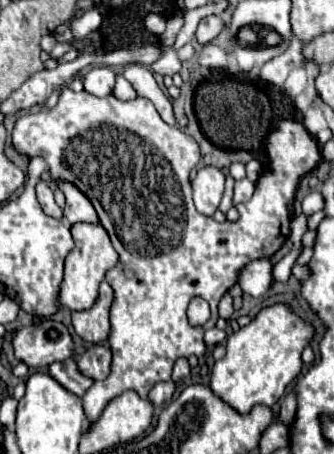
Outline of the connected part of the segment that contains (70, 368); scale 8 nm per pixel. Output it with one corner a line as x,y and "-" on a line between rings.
69,358
65,362
53,362
47,370
49,376
53,376
65,390
73,392
75,396
85,394
85,390
93,384
91,378
85,378
75,364
75,358

